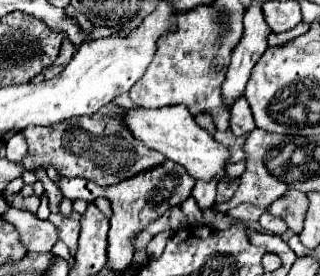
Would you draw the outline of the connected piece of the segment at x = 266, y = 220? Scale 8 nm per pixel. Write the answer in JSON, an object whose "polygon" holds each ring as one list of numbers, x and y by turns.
{"polygon":[[267,211,259,217,259,225,261,225,267,233,273,233,273,235,281,235,281,233,287,231,287,225,283,223,283,219,273,217,273,215,267,213]]}

